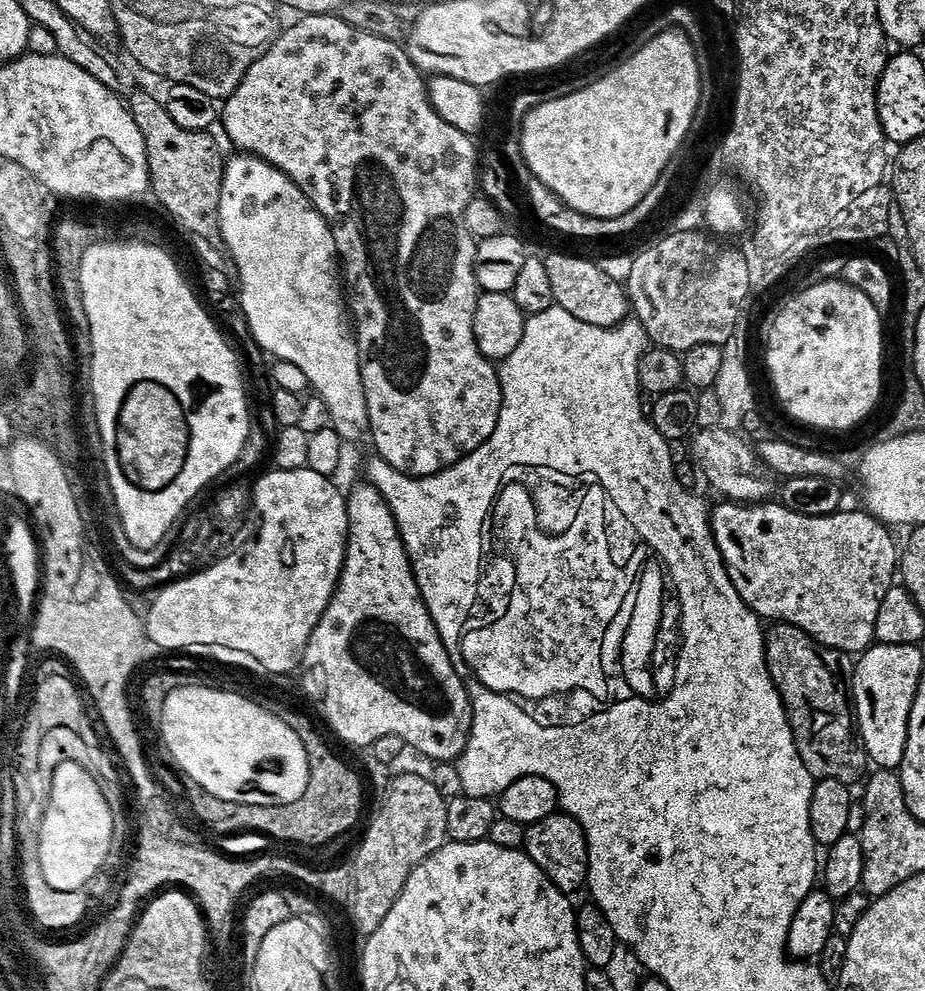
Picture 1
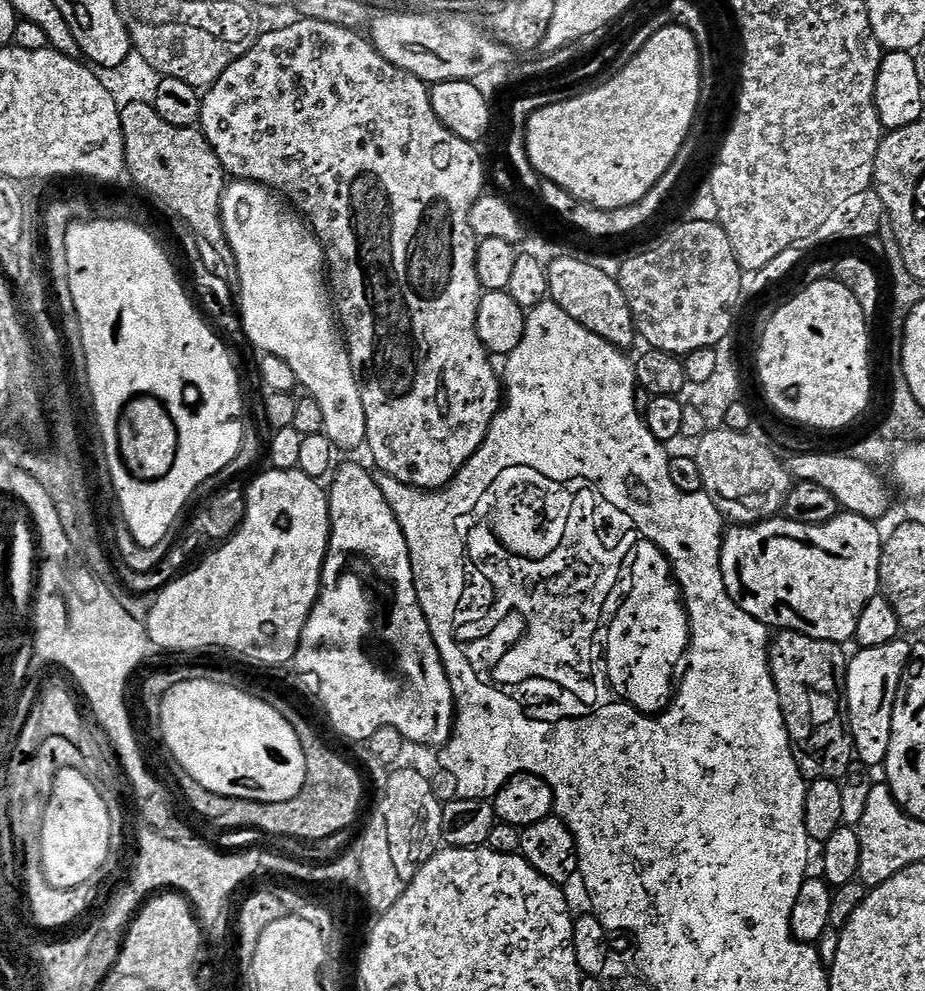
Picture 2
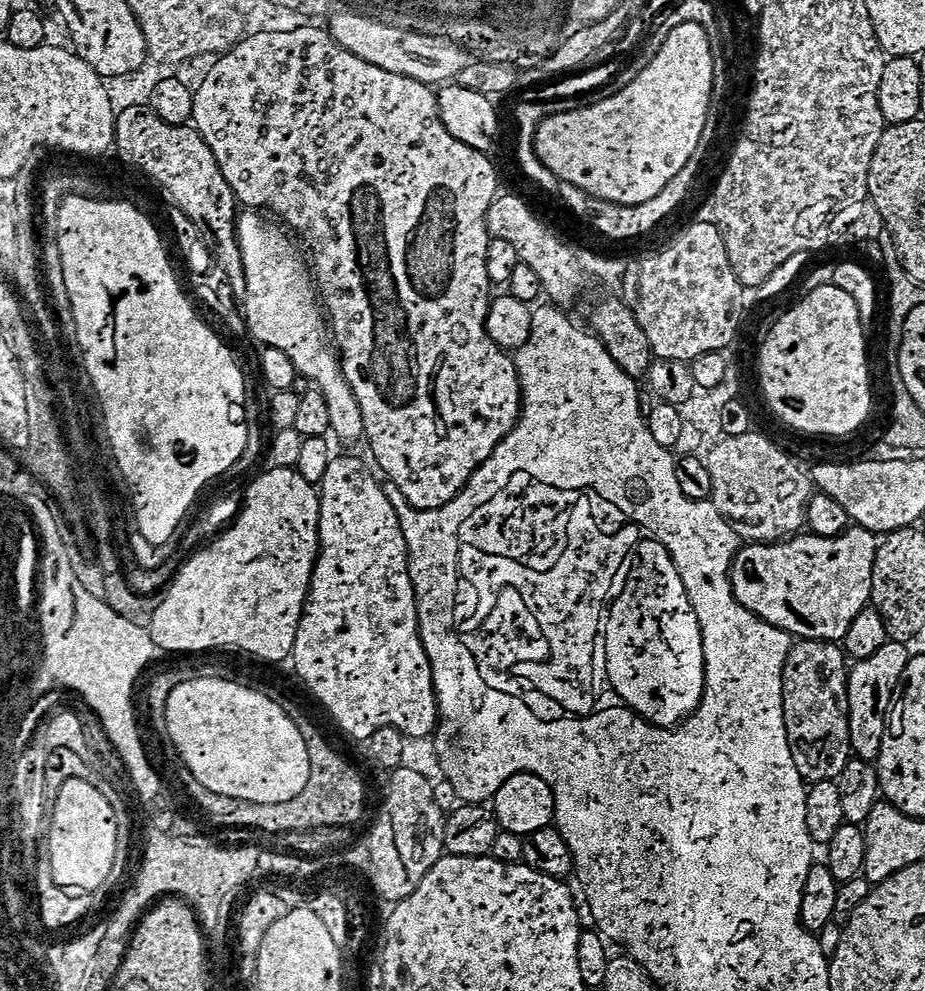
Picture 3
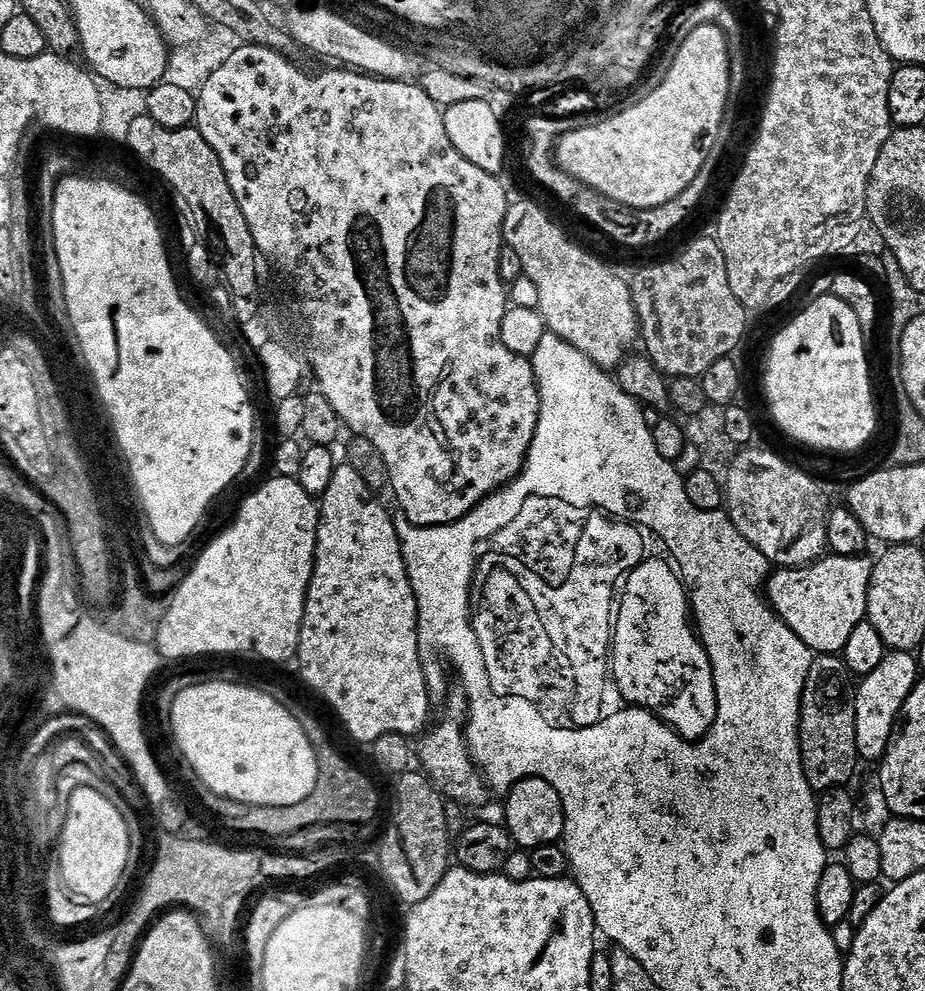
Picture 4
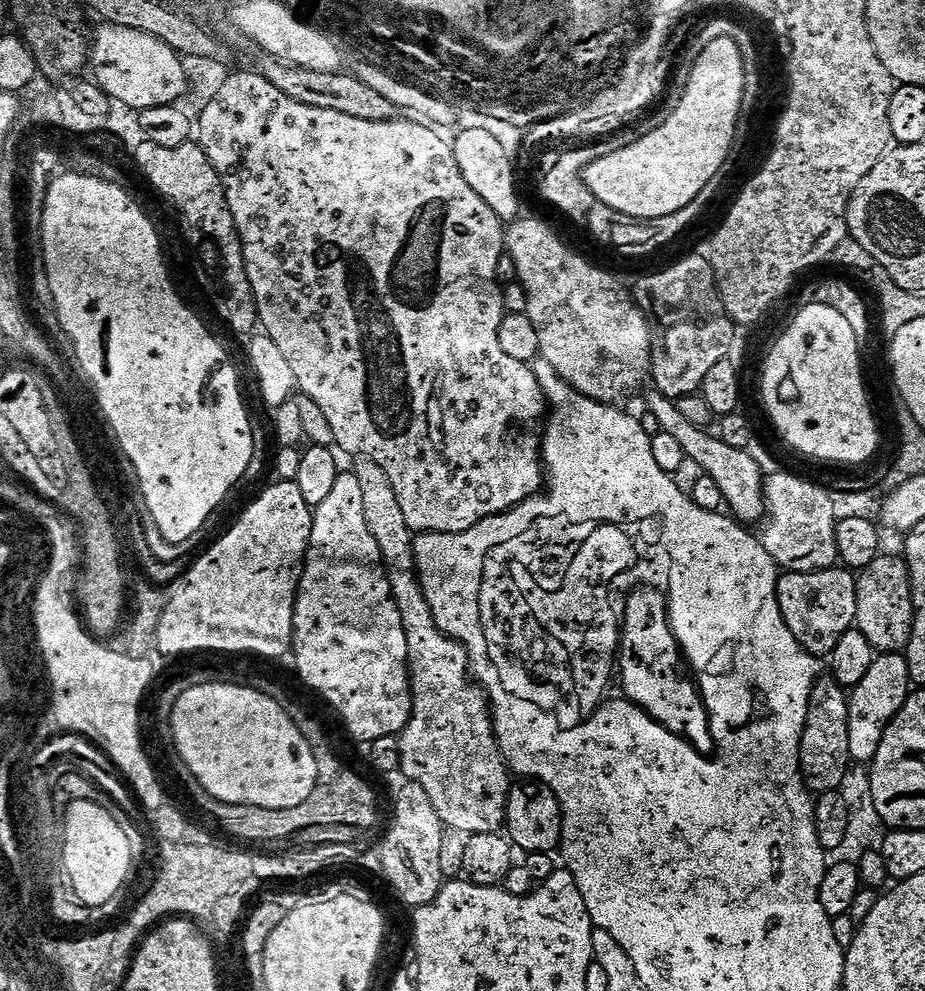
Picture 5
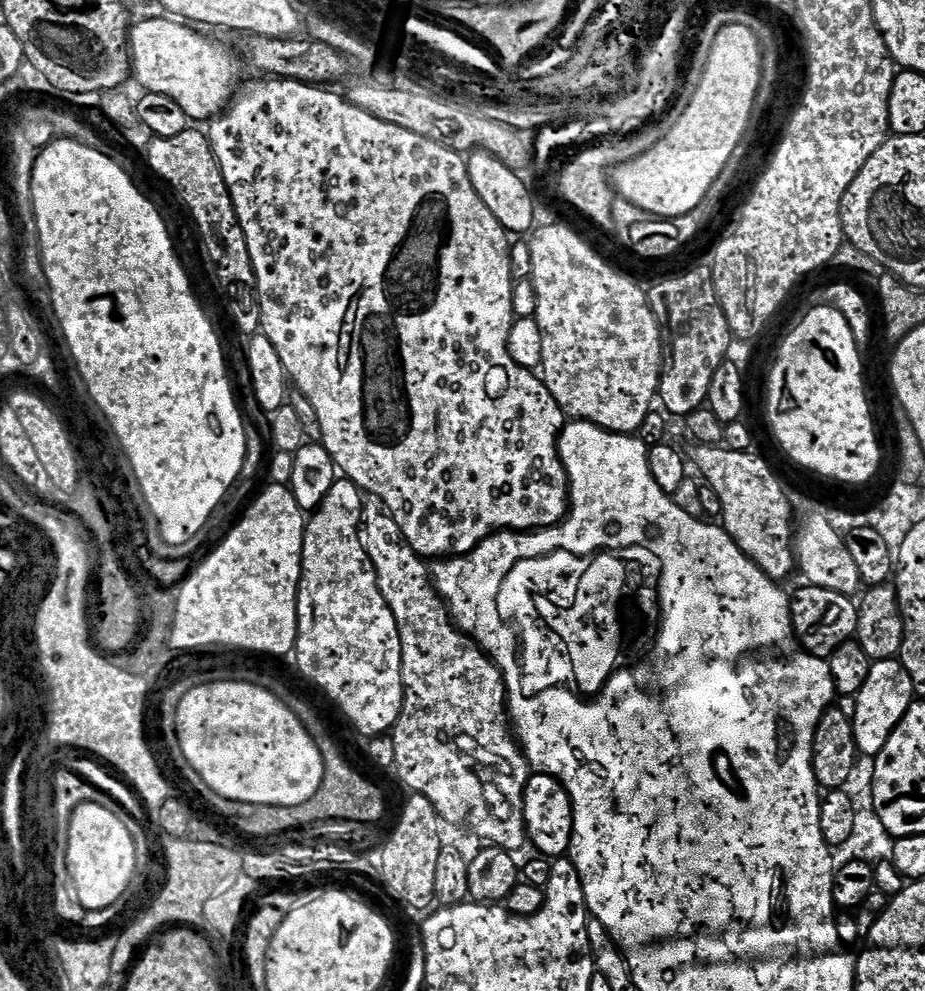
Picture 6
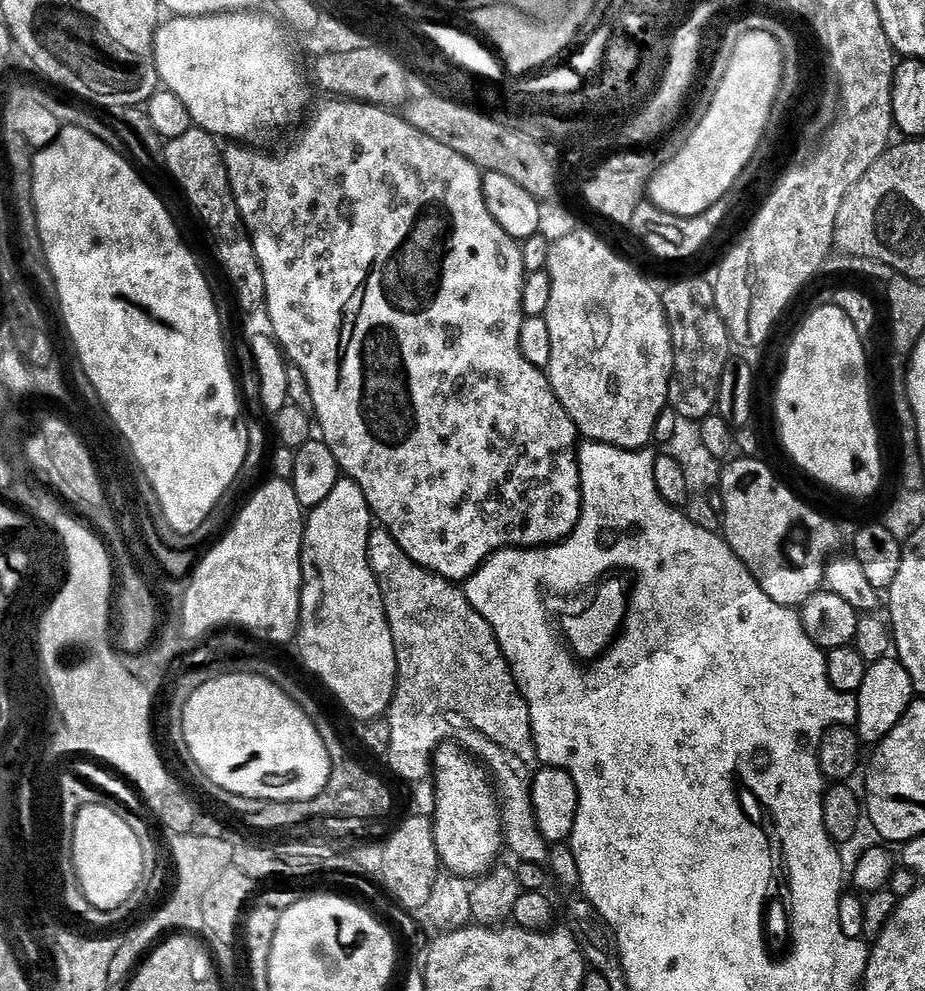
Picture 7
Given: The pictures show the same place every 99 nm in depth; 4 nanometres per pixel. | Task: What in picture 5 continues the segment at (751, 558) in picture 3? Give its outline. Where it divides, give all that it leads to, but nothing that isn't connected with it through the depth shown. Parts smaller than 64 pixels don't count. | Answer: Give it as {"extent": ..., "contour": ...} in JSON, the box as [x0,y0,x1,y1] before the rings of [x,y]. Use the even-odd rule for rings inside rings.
{"extent":[780,566,862,658],"contour":[[[843,566],[813,576],[790,576],[785,579],[780,597],[786,622],[794,630],[805,652],[817,658],[831,657],[834,646],[845,639],[859,624],[862,575]]]}

